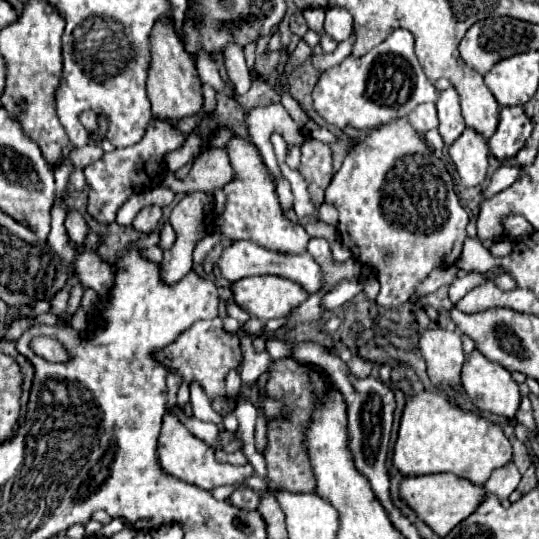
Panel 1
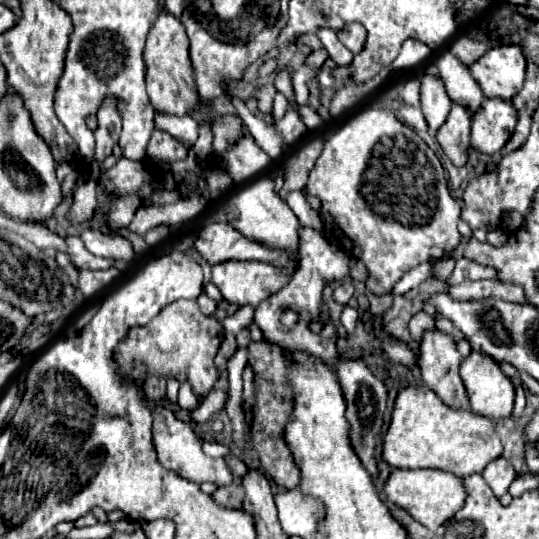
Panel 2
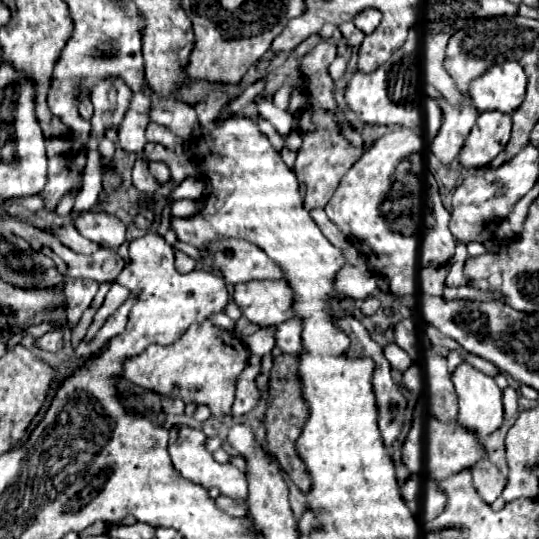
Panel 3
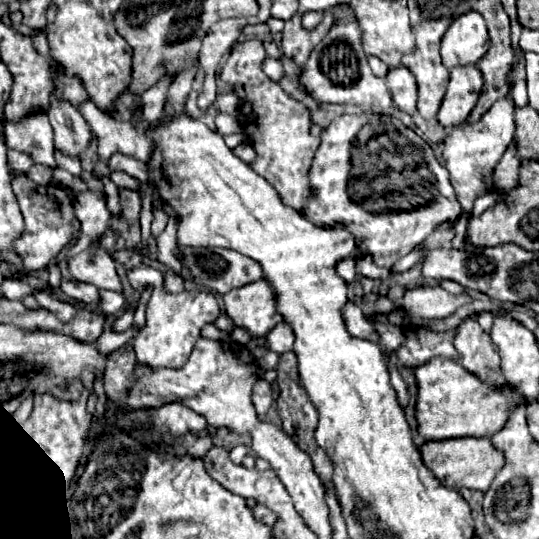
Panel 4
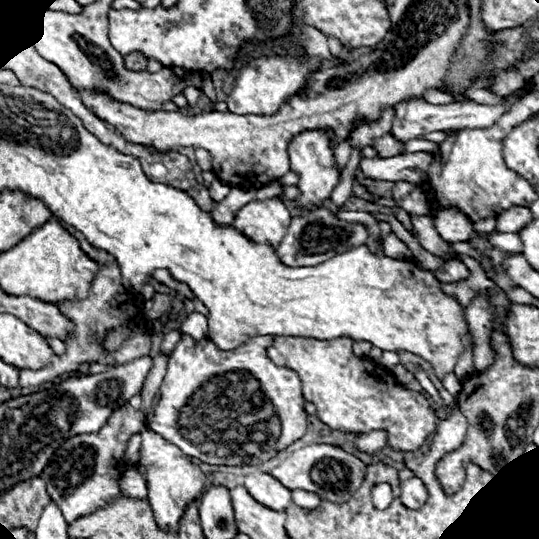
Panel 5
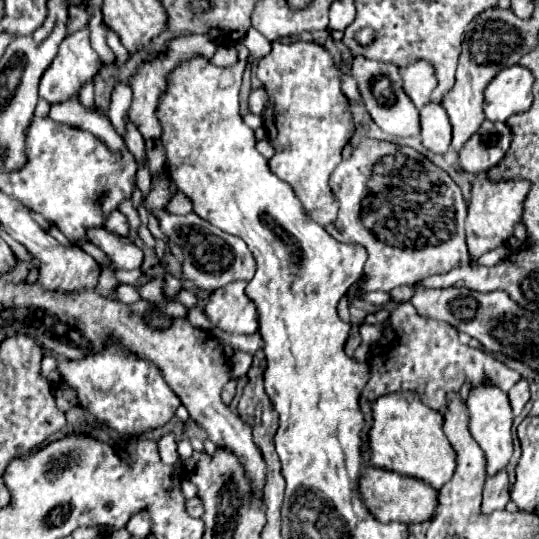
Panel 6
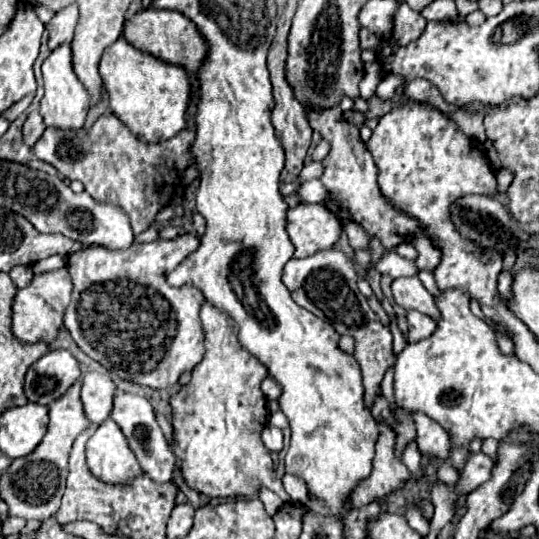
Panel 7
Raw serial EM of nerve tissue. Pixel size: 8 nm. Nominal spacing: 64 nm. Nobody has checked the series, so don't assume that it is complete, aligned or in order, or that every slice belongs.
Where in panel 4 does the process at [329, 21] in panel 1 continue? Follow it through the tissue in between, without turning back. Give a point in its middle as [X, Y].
[285, 8]

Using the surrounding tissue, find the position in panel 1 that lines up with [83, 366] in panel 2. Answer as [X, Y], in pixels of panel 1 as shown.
[95, 380]

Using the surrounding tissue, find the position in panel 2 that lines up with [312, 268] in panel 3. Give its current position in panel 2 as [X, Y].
[287, 251]

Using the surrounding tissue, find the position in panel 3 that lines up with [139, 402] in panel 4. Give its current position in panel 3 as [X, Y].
[120, 370]

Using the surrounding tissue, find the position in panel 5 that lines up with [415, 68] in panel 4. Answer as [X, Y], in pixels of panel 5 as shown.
[270, 518]

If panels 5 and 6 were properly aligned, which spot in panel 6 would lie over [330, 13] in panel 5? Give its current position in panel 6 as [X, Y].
[37, 394]

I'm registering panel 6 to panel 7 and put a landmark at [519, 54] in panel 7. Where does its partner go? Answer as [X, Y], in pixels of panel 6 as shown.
[35, 501]

